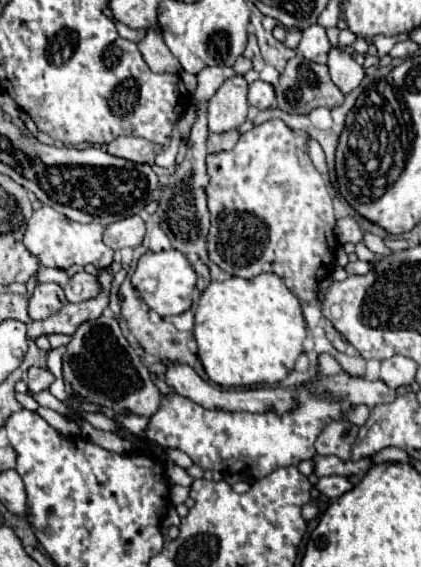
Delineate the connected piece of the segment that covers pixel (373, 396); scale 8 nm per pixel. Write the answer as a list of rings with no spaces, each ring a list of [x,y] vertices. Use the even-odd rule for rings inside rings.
[[[318,355],[318,371],[310,381],[298,387],[296,405],[286,413],[276,413],[268,409],[264,413],[248,411],[218,411],[204,409],[194,401],[168,393],[162,395],[158,411],[150,417],[144,435],[162,447],[174,447],[184,451],[194,465],[212,471],[228,473],[250,473],[254,479],[262,479],[278,467],[298,465],[304,459],[316,455],[314,441],[322,427],[330,421],[340,421],[344,413],[356,405],[366,405],[374,409],[382,403],[394,401],[394,389],[384,381],[368,381],[366,377],[354,377],[346,373],[340,363],[328,355]]]

